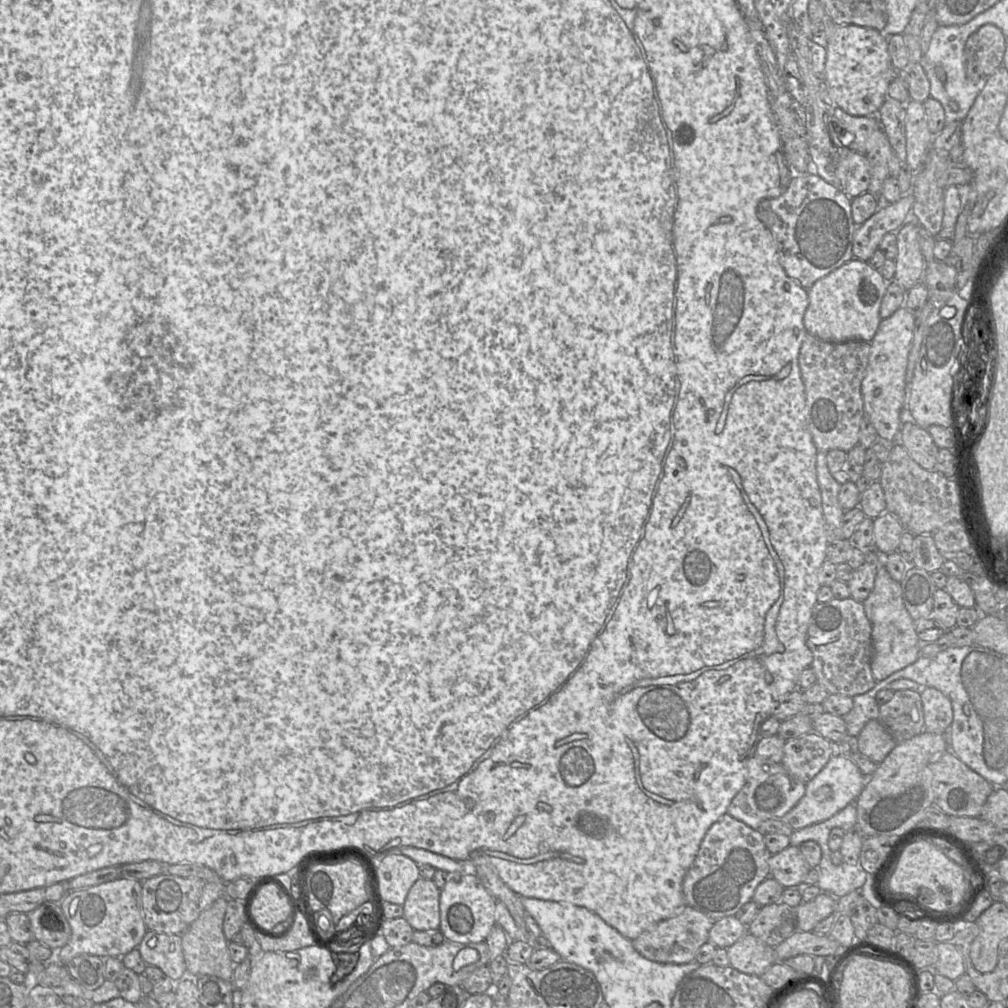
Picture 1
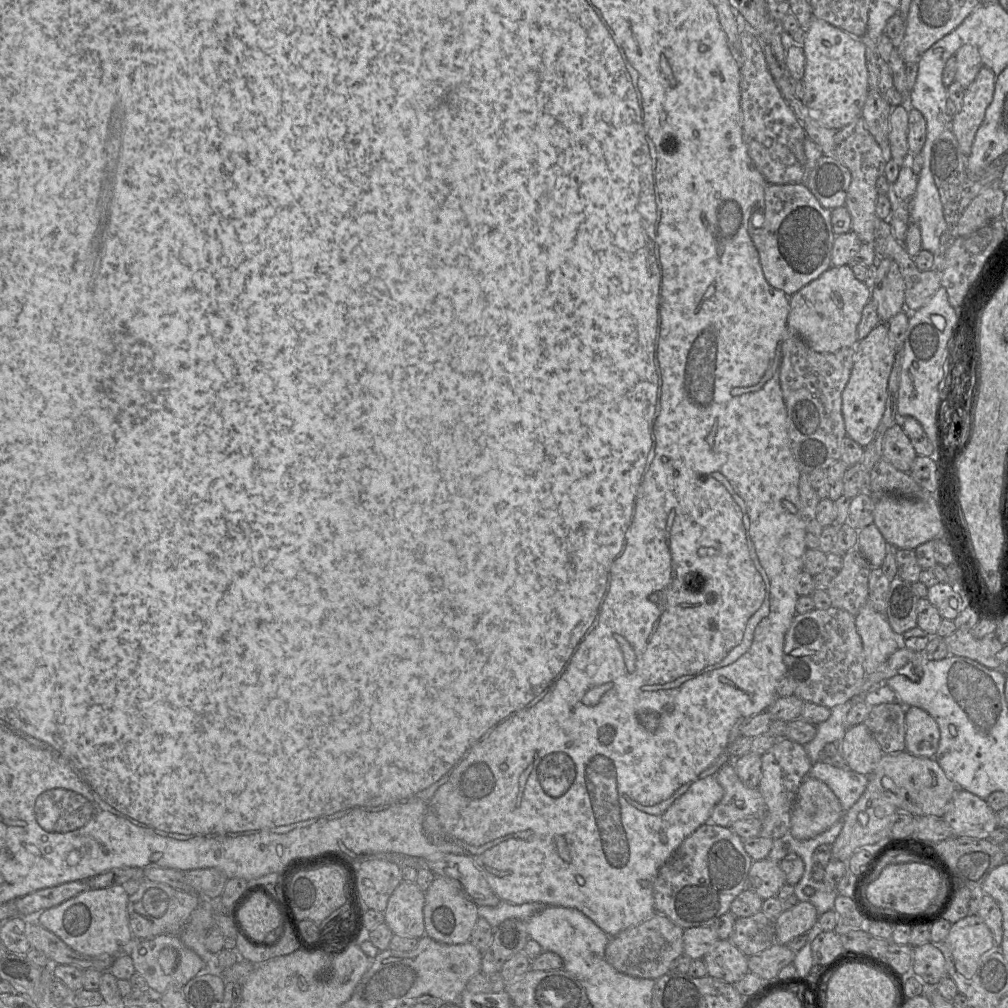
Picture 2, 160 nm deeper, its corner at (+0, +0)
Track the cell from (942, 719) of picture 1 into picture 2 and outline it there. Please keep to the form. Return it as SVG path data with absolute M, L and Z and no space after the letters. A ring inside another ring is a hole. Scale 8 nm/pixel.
M907 707L905 725L905 751L917 757L934 758L940 741L936 721L921 708Z

